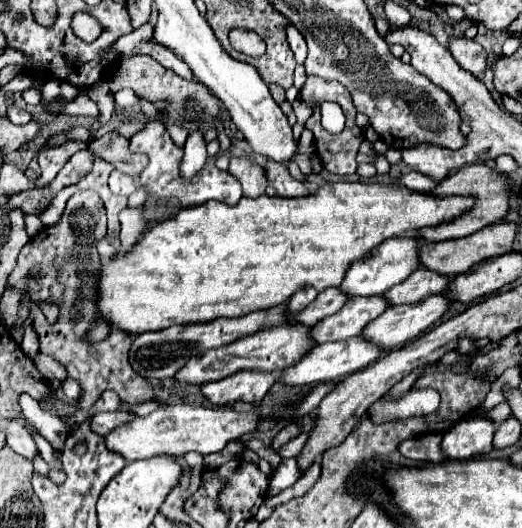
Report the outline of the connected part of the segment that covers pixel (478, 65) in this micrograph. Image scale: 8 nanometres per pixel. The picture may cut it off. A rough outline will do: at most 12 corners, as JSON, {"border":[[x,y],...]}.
{"border":[[452,38],[450,52],[472,76],[488,66],[486,50],[474,40]]}

